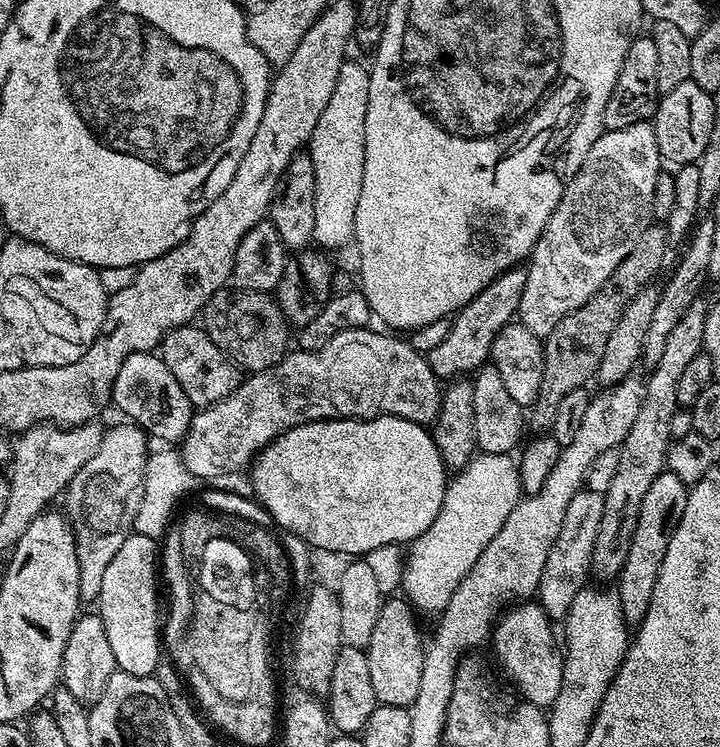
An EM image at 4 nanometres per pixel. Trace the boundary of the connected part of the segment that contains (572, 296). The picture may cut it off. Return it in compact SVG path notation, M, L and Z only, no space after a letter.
M651 123L601 132L594 146L590 146L590 154L586 154L580 169L565 183L562 198L554 214L550 214L550 222L546 222L527 261L526 290L522 290L518 320L526 326L526 330L530 330L530 334L541 338L549 336L566 314L578 310L578 306L590 302L590 298L598 294L610 274L618 270L622 258L638 246L638 238L642 238L643 232L654 223L654 182L658 182L661 171L660 151Z

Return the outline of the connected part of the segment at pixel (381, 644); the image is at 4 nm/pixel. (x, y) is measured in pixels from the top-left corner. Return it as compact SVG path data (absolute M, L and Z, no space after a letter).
M385 599L382 610L378 610L378 623L374 626L374 635L367 646L368 661L370 662L370 678L374 685L377 704L398 706L411 709L414 698L418 698L418 682L422 682L422 666L424 665L425 637L420 637L420 624L416 621L418 612L407 599Z

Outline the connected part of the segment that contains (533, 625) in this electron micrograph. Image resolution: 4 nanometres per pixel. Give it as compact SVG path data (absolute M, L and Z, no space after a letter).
M520 602L509 607L497 619L494 631L490 637L490 648L496 651L496 660L500 663L502 671L508 675L507 683L523 699L529 700L536 708L541 710L551 709L552 704L558 698L558 690L562 690L562 674L564 673L564 657L561 649L556 649L556 640L552 637L553 621L536 602Z

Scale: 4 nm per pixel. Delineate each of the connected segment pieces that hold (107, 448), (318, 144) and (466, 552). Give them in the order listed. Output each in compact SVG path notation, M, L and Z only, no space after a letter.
M120 422L105 431L94 458L74 474L63 493L62 511L74 534L78 554L78 590L81 601L99 601L102 577L122 542L134 531L134 518L142 506L144 471L150 455L149 437L131 422Z
M344 63L342 70L338 70L338 83L334 86L334 94L330 94L330 103L322 110L322 118L318 118L318 126L314 126L314 134L306 145L314 168L312 239L324 250L351 245L356 234L354 210L358 210L358 194L362 194L366 106L370 98L368 74L365 65L363 68L360 64Z
M480 452L449 479L438 518L417 540L407 545L402 592L421 613L439 614L454 598L454 590L470 574L478 554L490 546L490 538L502 530L510 510L522 498L520 470L509 454Z

